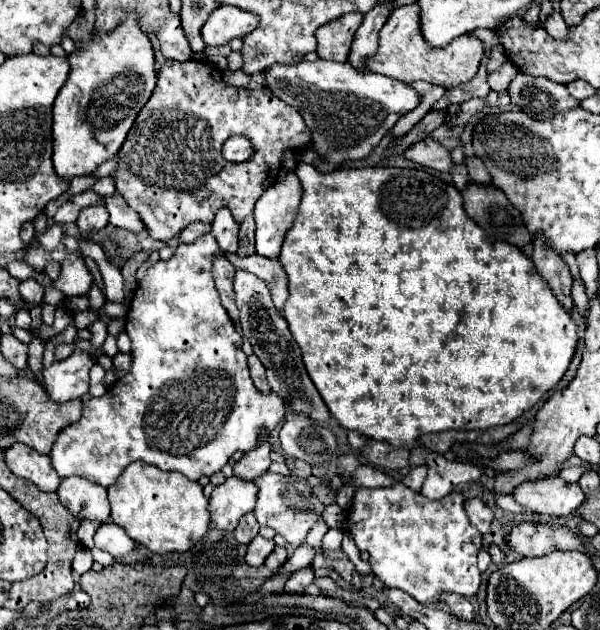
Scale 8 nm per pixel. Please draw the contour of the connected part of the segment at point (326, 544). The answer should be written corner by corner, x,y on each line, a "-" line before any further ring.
330,528
322,541
322,549
337,550
341,548
344,532
339,529

